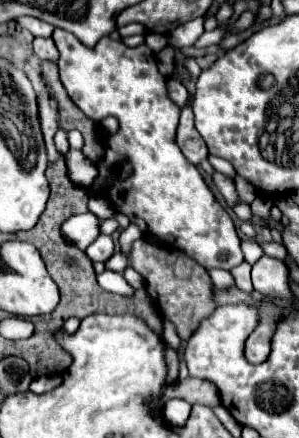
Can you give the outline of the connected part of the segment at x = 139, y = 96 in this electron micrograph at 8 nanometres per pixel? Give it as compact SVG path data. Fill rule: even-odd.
M55 28L51 38L59 50L59 60L57 60L59 76L69 98L91 120L103 120L107 116L115 116L119 120L119 132L109 136L107 140L105 162L131 162L133 174L127 180L119 180L119 176L113 176L111 182L107 182L107 198L111 200L113 208L117 212L127 214L130 222L139 224L146 235L159 238L163 244L171 240L173 248L185 252L205 268L231 270L237 264L241 264L243 262L241 238L235 230L233 220L229 218L225 208L217 202L217 198L201 178L197 166L187 162L175 144L179 108L167 98L165 76L161 76L161 72L157 70L157 60L151 48L145 44L129 48L123 42L111 38L101 38L93 48L87 48L73 34L61 28Z

